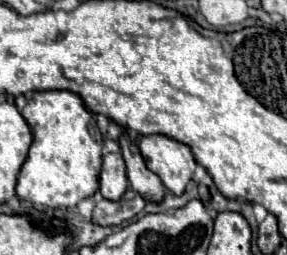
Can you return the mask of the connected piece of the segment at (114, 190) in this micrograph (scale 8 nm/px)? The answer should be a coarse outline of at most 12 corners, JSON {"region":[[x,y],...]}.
{"region":[[105,154],[99,192],[119,200],[127,190],[121,154]]}

